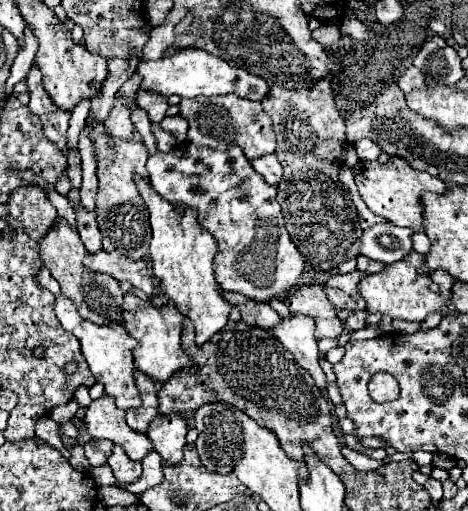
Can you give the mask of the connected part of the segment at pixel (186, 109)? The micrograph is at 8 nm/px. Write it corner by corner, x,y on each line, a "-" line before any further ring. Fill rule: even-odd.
234,94
226,96
198,96
198,98
182,98
180,116
184,116
190,124
188,142
196,146
210,146
218,150
226,150
230,146
240,146
242,152
252,160
266,154
272,154
276,148
276,136
272,132
272,120
262,110
260,102
244,100

